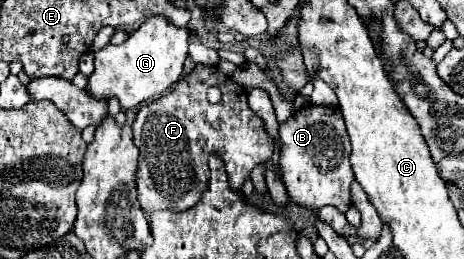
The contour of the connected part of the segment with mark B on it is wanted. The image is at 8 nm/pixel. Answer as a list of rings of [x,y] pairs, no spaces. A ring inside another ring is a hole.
[[[321,105],[301,107],[285,123],[279,125],[279,135],[279,167],[291,201],[307,211],[319,211],[325,205],[333,205],[337,211],[345,213],[351,207],[349,187],[355,177],[349,165],[351,143],[341,111],[337,107]]]

